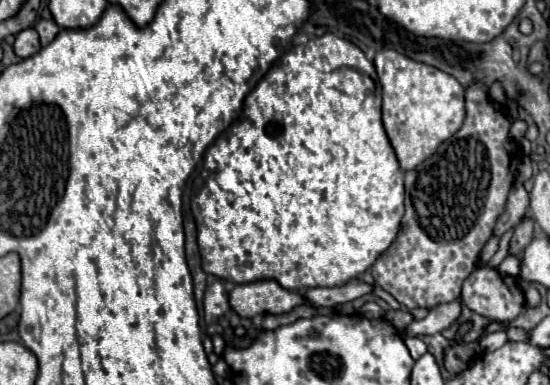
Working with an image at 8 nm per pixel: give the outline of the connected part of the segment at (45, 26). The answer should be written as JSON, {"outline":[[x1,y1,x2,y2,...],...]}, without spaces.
{"outline":[[40,19,34,29,36,29,38,35,40,35,42,47,46,47,46,45,58,35,58,31,60,31,60,27,54,23,54,19]]}

